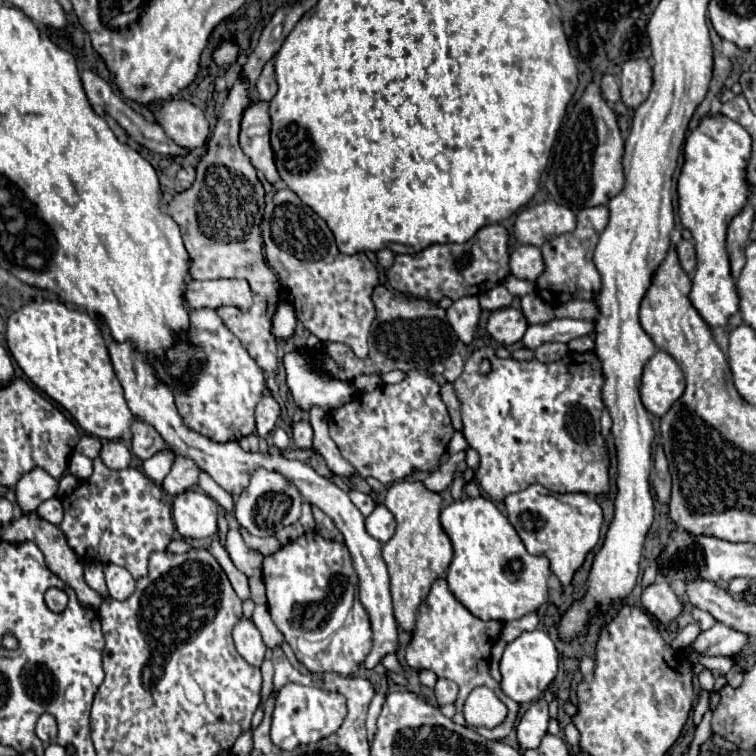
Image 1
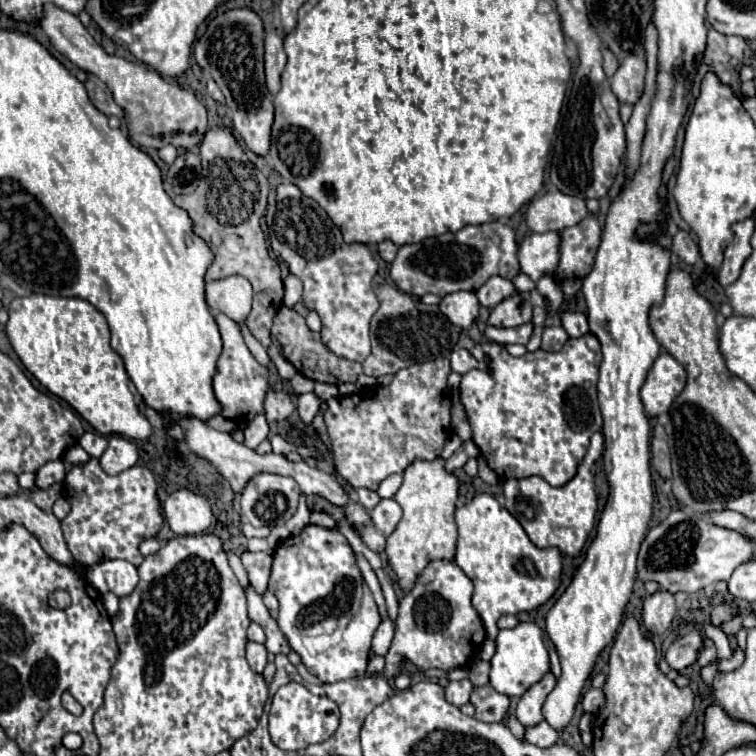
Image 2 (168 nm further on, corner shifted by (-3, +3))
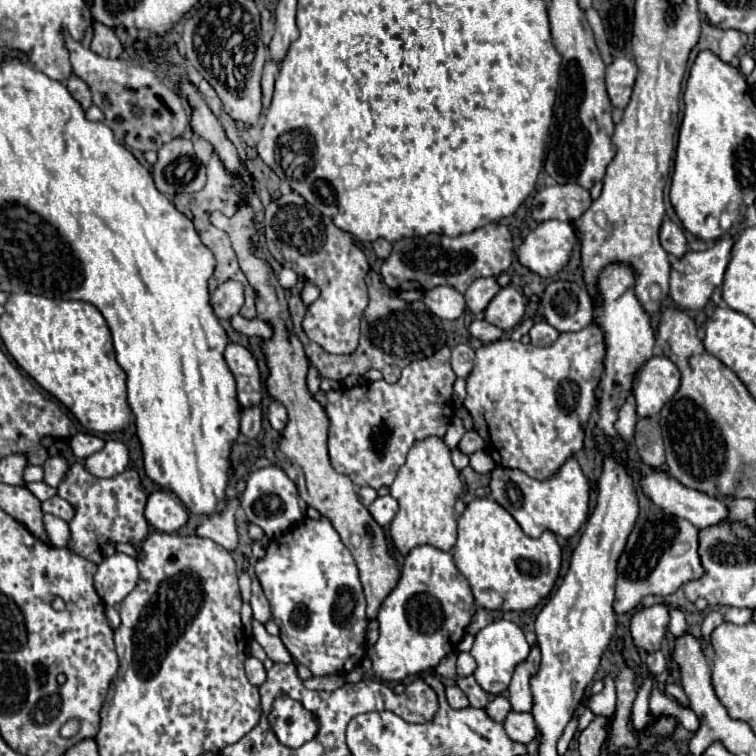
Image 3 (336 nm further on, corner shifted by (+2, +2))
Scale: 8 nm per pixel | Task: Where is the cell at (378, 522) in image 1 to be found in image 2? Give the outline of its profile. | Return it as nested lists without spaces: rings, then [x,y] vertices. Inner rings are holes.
[[[381,499],[379,505],[369,511],[369,515],[377,531],[381,531],[383,535],[391,535],[401,519],[401,507],[395,499]]]

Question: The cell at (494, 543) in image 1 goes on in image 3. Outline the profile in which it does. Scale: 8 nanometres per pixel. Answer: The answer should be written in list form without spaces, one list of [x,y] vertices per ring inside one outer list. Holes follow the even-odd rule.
[[[476,498],[458,518],[458,540],[452,548],[452,558],[470,582],[478,608],[530,610],[554,588],[562,552],[552,532],[544,532],[540,538],[528,538],[498,502]]]

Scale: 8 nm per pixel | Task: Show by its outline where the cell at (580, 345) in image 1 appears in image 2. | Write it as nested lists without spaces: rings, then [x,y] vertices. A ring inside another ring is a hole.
[[[563,311],[561,313],[561,325],[567,331],[567,335],[573,337],[573,339],[581,337],[581,335],[585,335],[589,331],[587,317],[581,311]]]

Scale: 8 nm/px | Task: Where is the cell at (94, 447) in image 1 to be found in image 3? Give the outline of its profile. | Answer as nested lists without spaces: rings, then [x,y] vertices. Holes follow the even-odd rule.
[[[78,432],[78,434],[74,434],[70,438],[70,448],[72,448],[74,456],[78,456],[78,458],[88,458],[94,452],[102,450],[102,446],[104,446],[104,440],[98,438],[98,436],[94,436],[94,434]]]

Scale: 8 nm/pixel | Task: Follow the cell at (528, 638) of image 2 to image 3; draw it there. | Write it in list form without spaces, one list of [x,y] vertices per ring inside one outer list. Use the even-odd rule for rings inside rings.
[[[496,620],[476,634],[476,640],[474,640],[474,646],[472,646],[470,654],[476,658],[476,664],[478,664],[478,668],[474,672],[476,682],[488,694],[500,696],[502,692],[508,690],[510,678],[512,678],[516,666],[526,662],[526,658],[530,654],[530,644],[526,642],[526,636],[524,636],[524,632],[518,624],[508,622],[508,620]]]

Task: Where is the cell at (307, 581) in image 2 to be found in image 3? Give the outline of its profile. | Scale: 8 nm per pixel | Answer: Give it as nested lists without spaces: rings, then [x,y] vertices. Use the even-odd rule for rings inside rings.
[[[304,518],[288,534],[272,538],[266,548],[266,556],[254,566],[256,576],[262,584],[262,590],[270,602],[272,618],[280,628],[280,638],[292,654],[294,662],[300,662],[310,668],[312,676],[330,676],[330,674],[348,674],[366,654],[366,602],[362,582],[358,578],[356,564],[342,544],[334,526],[326,520]]]

